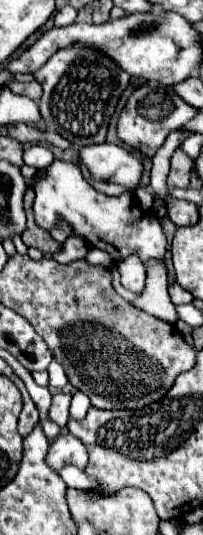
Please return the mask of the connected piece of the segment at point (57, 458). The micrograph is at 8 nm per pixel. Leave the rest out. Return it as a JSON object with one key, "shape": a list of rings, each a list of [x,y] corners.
{"shape":[[[66,433],[66,435],[58,435],[54,439],[54,443],[50,445],[50,455],[46,459],[54,471],[64,467],[66,463],[72,463],[72,465],[84,469],[88,465],[88,451],[78,437]]]}

